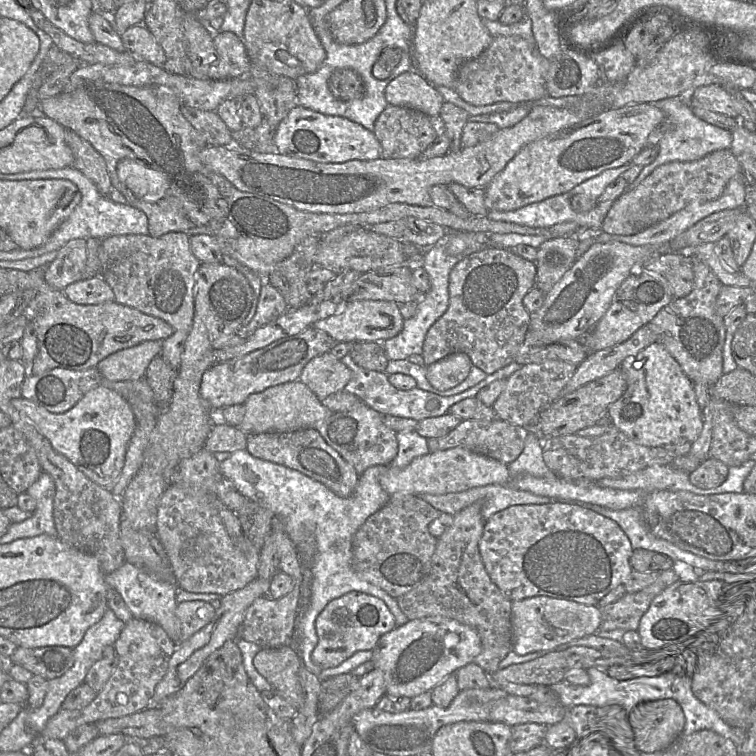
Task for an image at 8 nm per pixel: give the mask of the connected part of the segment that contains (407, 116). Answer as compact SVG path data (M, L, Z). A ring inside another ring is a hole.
M389 104L376 119L373 132L386 159L418 158L438 136L426 114Z

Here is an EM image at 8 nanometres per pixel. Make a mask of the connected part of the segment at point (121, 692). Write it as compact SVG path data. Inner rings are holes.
M133 617L125 624L113 646L118 657L117 666L95 699L81 709L61 709L49 719L41 733L43 736L63 741L82 724L131 715L150 706L156 686L167 672L177 642L156 622Z

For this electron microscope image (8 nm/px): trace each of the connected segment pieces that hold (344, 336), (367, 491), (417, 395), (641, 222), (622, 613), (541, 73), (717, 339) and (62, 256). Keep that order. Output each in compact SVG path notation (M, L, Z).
M359 300L342 304L341 310L328 318L316 321L313 328L326 332L338 342L379 342L393 338L403 328L399 305L392 301Z
M246 448L230 453L226 459L219 462L223 478L242 495L272 511L275 518L283 524L288 536L300 527L308 527L315 534L317 551L311 565L311 596L308 605L299 610L296 617L291 646L297 650L302 665L318 677L322 668L311 658L312 651L318 643L316 620L329 601L351 591L363 592L383 600L394 615L397 626L409 621L400 609L397 599L379 587L359 578L351 565L354 534L372 514L389 502L389 496L379 482L380 474L386 467L375 465L367 468L359 476L353 494L349 497L340 497L321 482L300 471L257 458L251 455Z
M350 353L346 354L341 361L353 372L353 378L344 387L343 391L357 396L362 402L367 404L370 408L379 412L383 416L397 416L403 418L414 419L420 422L426 418L438 417L449 412L449 409L454 404L467 399L476 397L476 395L486 386L497 379L507 379L521 365L512 362L509 365L501 368L493 374L487 375L484 380L479 382L477 385L453 396L440 396L435 395L431 392L424 391L417 386L410 390L399 390L392 386L388 381L388 375L385 372L378 372L372 370L366 370L358 366L351 358Z
M730 149L713 151L695 161L672 161L660 165L639 185L626 190L613 201L601 230L607 234L625 236L639 233L694 201L718 198L729 180L737 174L741 174L741 163Z
M673 568L663 570L658 579L646 588L626 593L618 601L601 607L602 622L599 631L638 630L641 618L653 599L677 580L679 576Z
M495 36L490 46L483 51L478 57L465 61L458 69L454 89L459 94L459 96L469 104L475 106L485 106L489 104L495 104L498 102L534 102L538 101L544 96L546 96L546 77L549 69L550 61L545 58L539 51L536 44L530 43L520 36Z
M692 256L694 272L694 287L691 292L681 298L674 298L655 315L649 322L659 329L660 344L679 363L681 369L692 382L701 382L713 385L723 375L722 351L725 342L726 328L724 318L717 314L715 305L722 283L713 271L699 258Z
M83 238L70 240L44 268L44 279L52 288L63 291L68 285L85 279L86 264L86 240Z

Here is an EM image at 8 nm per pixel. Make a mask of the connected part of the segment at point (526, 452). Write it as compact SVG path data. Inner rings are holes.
M528 429L523 451L508 467L511 477L520 475L558 477L544 462L543 437L535 429Z

